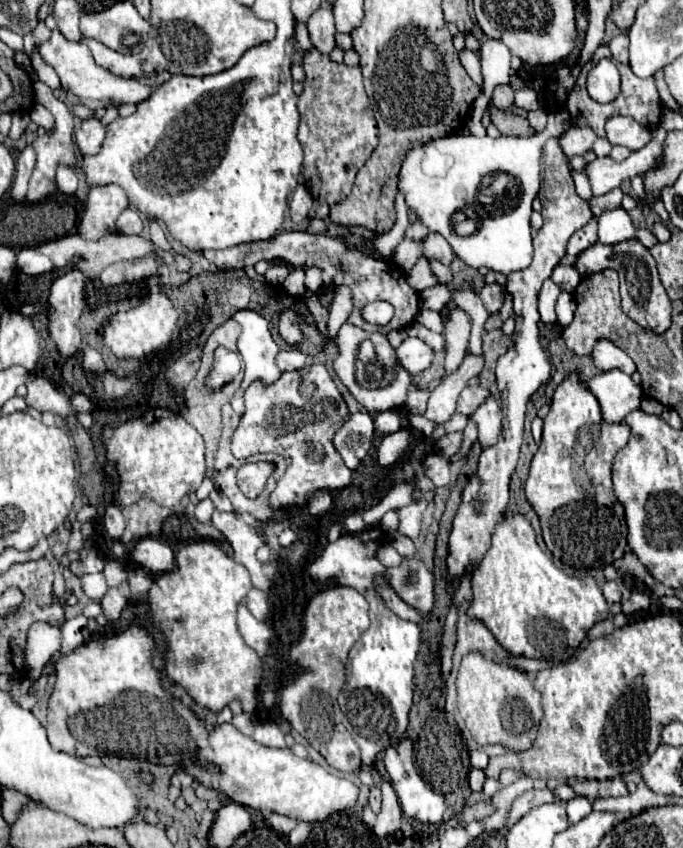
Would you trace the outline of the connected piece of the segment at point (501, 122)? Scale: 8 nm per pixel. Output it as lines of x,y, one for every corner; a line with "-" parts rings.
489,106
489,116
491,116
491,122
503,132
503,134
509,134
509,136
533,136
533,130
529,126
529,122
517,114
509,114
505,110
499,110
495,106

